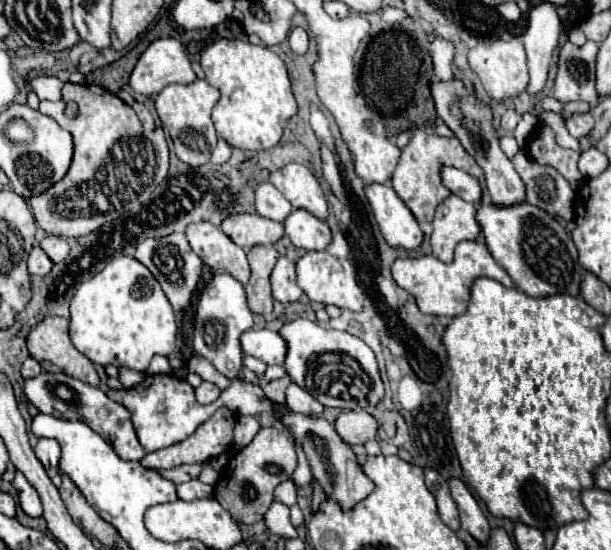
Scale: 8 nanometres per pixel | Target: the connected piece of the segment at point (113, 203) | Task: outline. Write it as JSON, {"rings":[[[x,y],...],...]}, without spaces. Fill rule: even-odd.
{"rings":[[[66,83],[64,91],[62,91],[62,101],[58,101],[58,103],[42,101],[40,113],[56,119],[56,123],[62,129],[70,131],[70,135],[74,139],[74,157],[72,157],[70,169],[64,175],[64,179],[60,179],[52,187],[48,187],[44,193],[30,197],[30,207],[32,207],[36,223],[50,235],[82,237],[82,235],[88,235],[88,233],[100,229],[104,223],[118,219],[122,213],[138,211],[142,205],[146,205],[150,201],[152,191],[168,175],[168,145],[164,141],[162,129],[156,129],[150,133],[144,131],[136,111],[130,105],[126,105],[118,95],[106,91],[104,87]],[[68,101],[76,101],[80,107],[80,113],[76,119],[68,119],[64,115],[64,107]]]}

